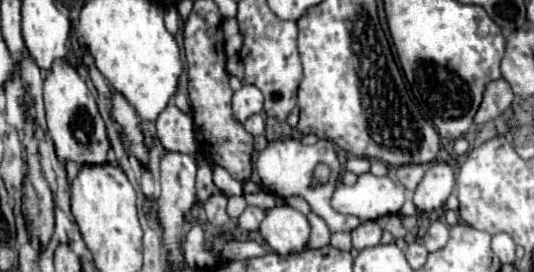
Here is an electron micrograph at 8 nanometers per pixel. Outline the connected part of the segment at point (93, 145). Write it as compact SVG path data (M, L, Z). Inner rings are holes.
M55 62L53 70L45 80L45 112L47 112L47 128L55 142L57 158L67 164L69 160L77 166L93 164L105 166L109 152L109 138L105 132L105 122L99 116L97 102L91 96L85 80L73 70L69 62Z

